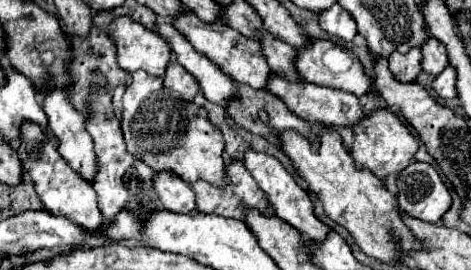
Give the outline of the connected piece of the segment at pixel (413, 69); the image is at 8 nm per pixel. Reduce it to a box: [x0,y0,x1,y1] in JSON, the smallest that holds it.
[389,47,421,83]

